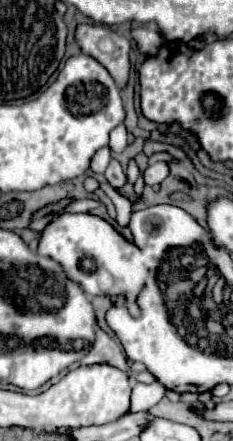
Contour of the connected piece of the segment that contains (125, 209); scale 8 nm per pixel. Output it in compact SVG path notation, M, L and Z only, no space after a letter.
M100 182L100 188L112 198L112 202L114 202L114 206L116 206L116 224L118 224L118 228L120 230L124 230L124 226L128 224L128 220L130 220L130 214L132 214L132 204L130 204L130 200L128 198L124 198L124 196L120 196L120 192L118 190L114 190L108 182Z

